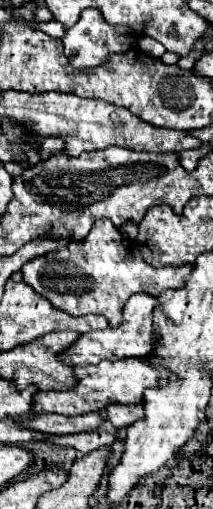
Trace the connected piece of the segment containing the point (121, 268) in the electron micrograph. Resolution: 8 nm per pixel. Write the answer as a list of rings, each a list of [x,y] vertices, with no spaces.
[[[105,218],[93,224],[85,240],[69,242],[67,246],[43,254],[21,268],[23,282],[47,298],[55,308],[69,312],[71,316],[107,316],[109,326],[115,326],[115,322],[121,318],[123,306],[131,294],[147,292],[151,296],[159,296],[167,288],[181,288],[191,270],[191,264],[181,268],[153,268],[143,260],[139,248],[129,240],[119,238],[119,230],[111,224],[111,220]]]

